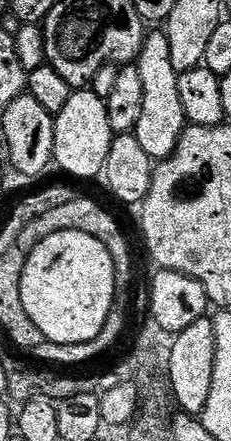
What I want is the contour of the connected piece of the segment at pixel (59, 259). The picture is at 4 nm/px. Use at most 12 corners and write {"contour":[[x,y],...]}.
{"contour":[[54,231],[22,267],[22,307],[45,341],[102,331],[115,298],[110,251]]}

